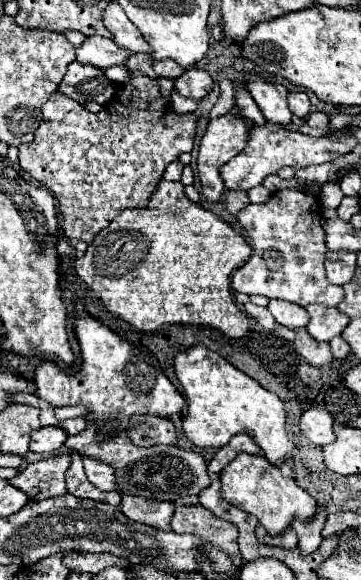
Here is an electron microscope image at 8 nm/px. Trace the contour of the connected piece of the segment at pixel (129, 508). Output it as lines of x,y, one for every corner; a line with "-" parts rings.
123,493
123,503
121,511
125,517
131,521
141,521
149,527
157,527
161,531
171,531
171,515
175,511
175,505
169,501
155,501
155,499
143,499
143,497
133,497
129,493

